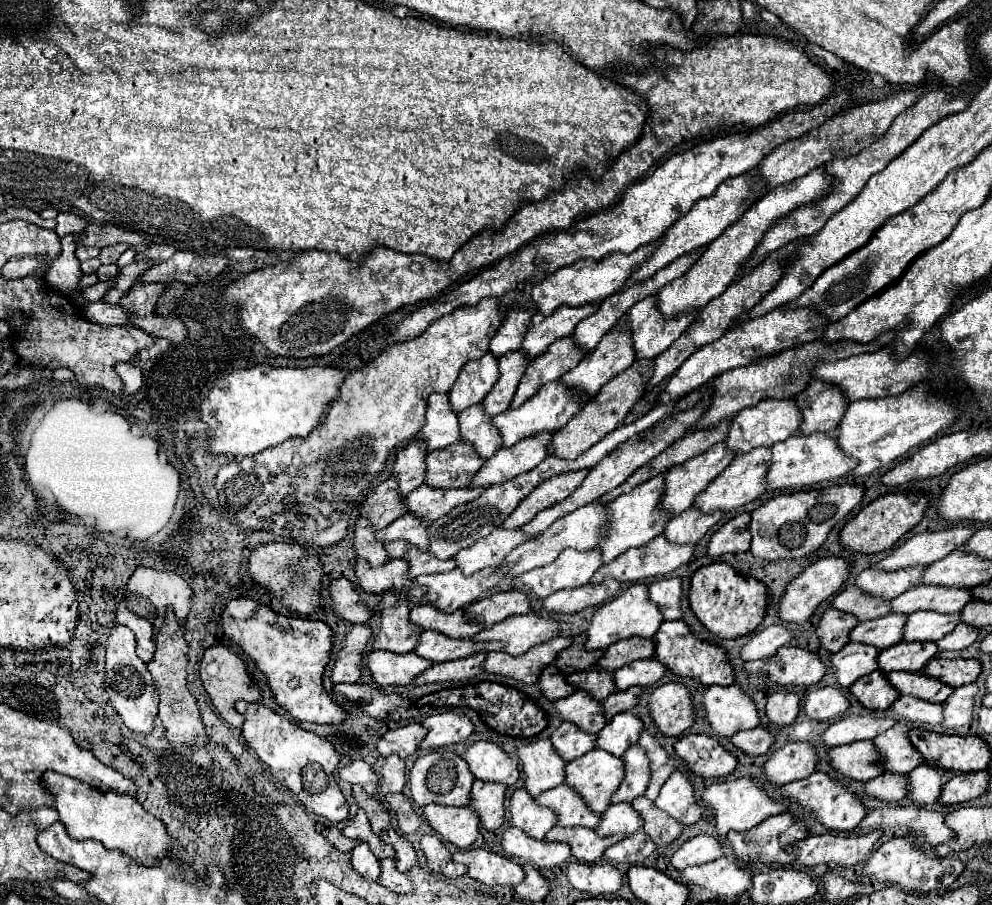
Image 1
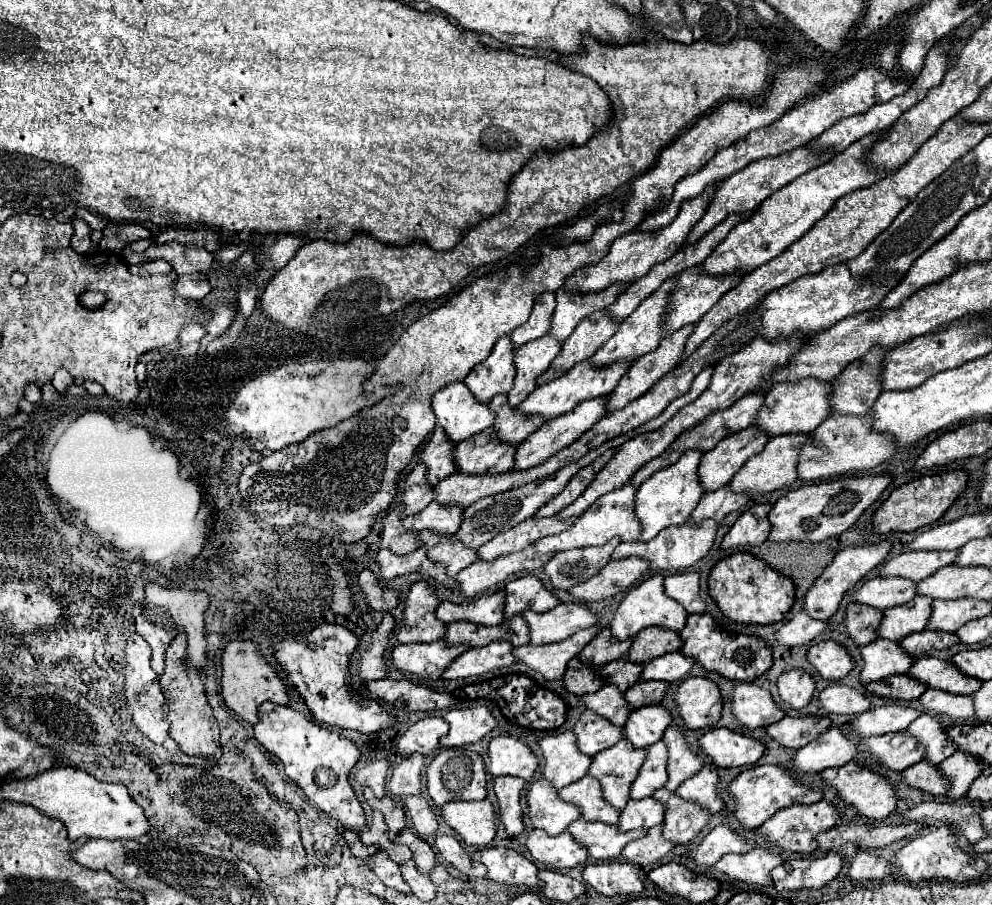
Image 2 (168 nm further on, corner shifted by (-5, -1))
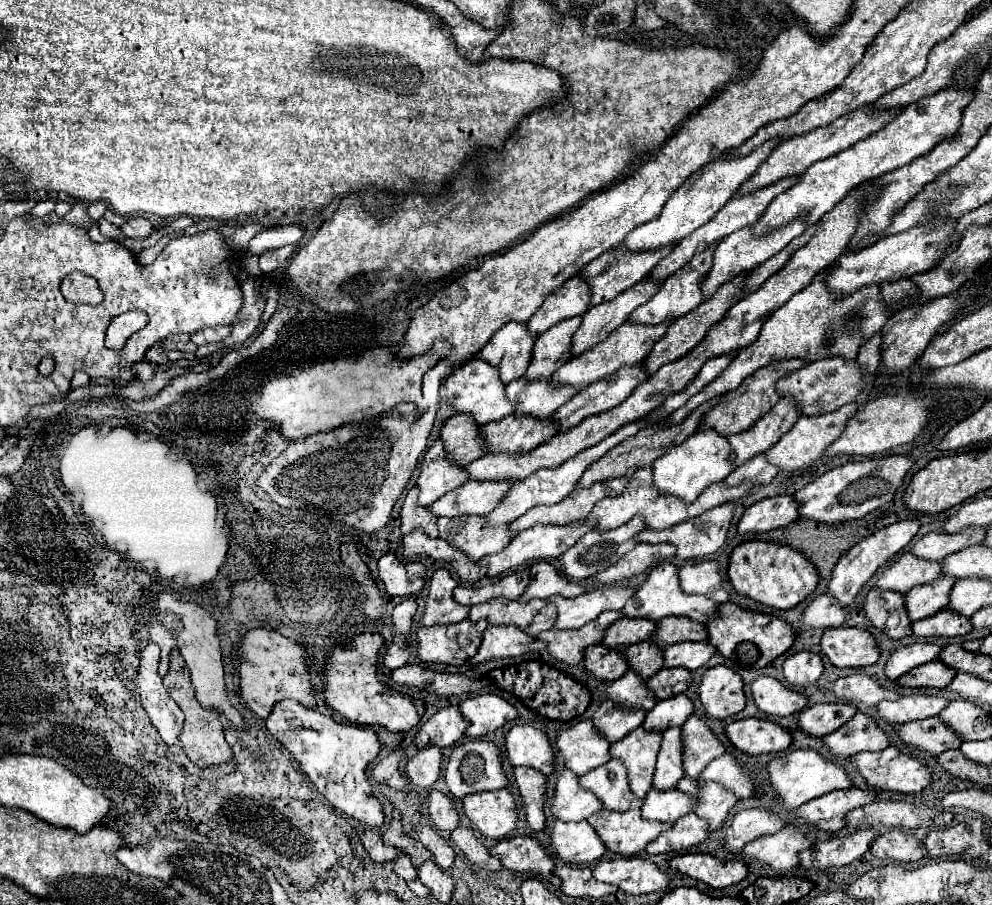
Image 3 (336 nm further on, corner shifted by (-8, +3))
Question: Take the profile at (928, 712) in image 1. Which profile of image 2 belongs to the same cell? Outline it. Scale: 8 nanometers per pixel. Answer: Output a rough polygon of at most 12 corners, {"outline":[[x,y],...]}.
{"outline":[[926,689],[924,713],[952,723],[974,715],[970,695]]}

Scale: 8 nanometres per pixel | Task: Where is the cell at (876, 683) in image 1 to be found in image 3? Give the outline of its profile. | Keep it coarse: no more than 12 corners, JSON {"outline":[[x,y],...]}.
{"outline":[[935,659],[897,679],[903,687],[945,687],[955,669]]}

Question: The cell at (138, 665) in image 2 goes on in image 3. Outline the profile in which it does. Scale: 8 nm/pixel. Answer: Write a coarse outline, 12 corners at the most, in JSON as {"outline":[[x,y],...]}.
{"outline":[[159,647],[141,653],[137,687],[143,709],[167,745],[183,729],[183,711],[159,673]]}

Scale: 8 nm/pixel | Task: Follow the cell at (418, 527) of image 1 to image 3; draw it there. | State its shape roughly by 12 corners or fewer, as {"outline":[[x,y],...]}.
{"outline":[[465,481],[429,509],[437,517],[487,515],[515,481]]}

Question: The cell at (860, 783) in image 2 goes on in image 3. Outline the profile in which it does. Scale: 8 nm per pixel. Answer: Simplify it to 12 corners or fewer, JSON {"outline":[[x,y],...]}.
{"outline":[[897,747],[857,753],[875,789],[919,793],[933,781],[919,757]]}

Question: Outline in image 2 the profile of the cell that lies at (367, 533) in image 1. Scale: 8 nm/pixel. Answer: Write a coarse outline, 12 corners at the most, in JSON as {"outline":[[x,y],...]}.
{"outline":[[396,507],[382,519],[380,547],[396,555],[416,551],[418,533],[402,527]]}

